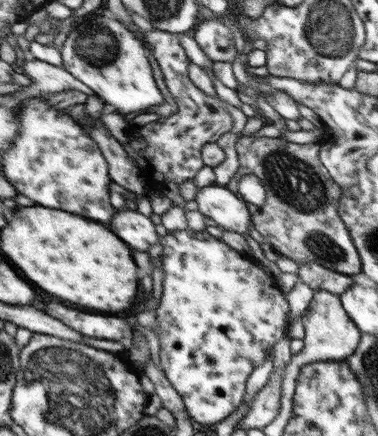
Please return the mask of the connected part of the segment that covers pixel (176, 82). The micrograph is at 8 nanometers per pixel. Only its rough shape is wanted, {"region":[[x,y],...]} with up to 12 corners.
{"region":[[182,33],[148,43],[176,113],[124,144],[147,194],[194,178],[232,130],[224,101],[188,76]]}

